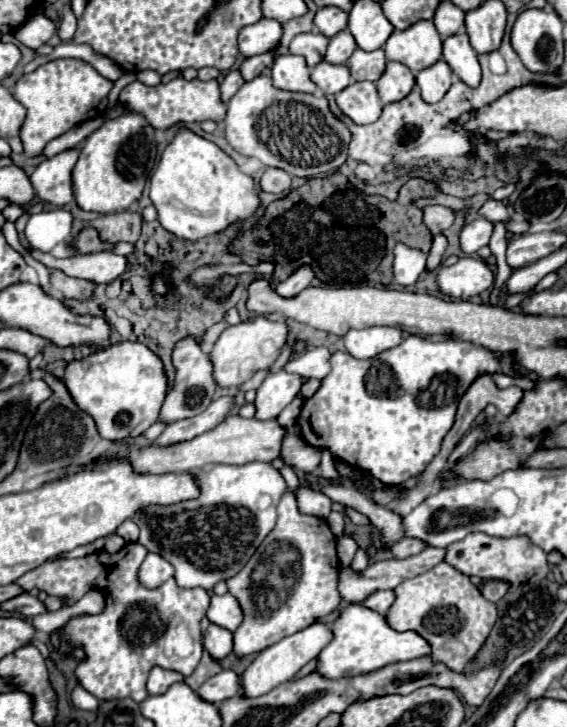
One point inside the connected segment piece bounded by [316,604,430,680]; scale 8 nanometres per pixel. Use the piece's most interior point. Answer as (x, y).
(363, 643)

